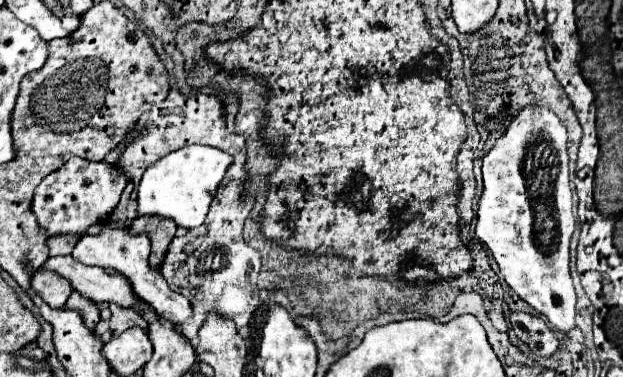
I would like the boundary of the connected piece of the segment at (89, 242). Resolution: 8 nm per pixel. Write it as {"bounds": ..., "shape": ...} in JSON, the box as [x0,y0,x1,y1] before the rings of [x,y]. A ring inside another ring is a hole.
{"bounds":[72,224,192,326],"shape":[[[104,224],[102,232],[98,236],[84,234],[78,244],[72,250],[72,258],[86,264],[86,266],[100,266],[100,268],[114,268],[124,274],[124,278],[132,284],[136,296],[140,296],[144,302],[148,302],[164,320],[180,326],[188,318],[192,318],[192,304],[182,294],[174,292],[166,280],[162,278],[160,270],[152,270],[148,266],[148,254],[150,254],[150,240],[148,236],[132,236],[126,228],[112,228]]]}

